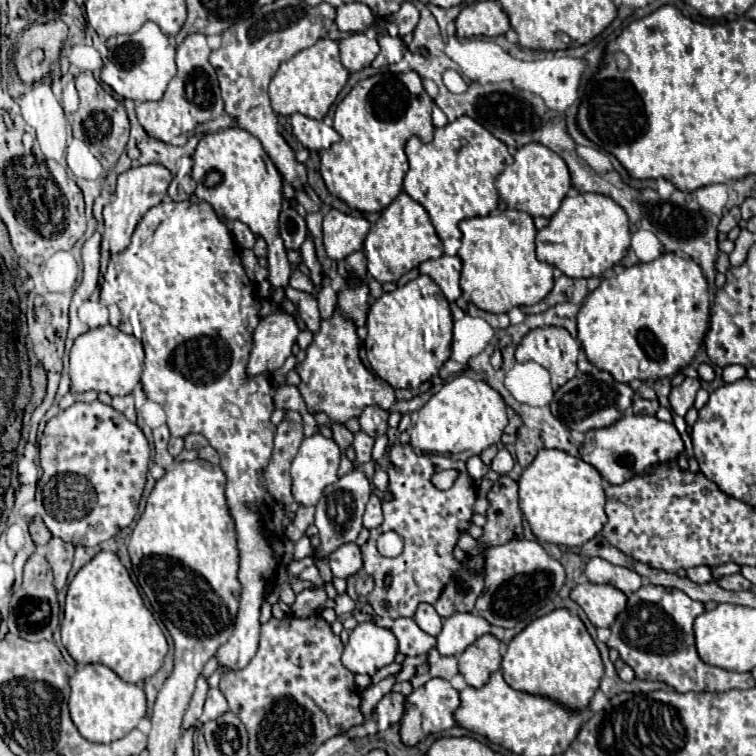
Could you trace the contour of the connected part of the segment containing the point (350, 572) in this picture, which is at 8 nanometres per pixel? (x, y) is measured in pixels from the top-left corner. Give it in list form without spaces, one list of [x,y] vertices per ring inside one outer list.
[[[344,544],[330,556],[330,568],[336,578],[354,576],[362,568],[362,554],[356,544]]]

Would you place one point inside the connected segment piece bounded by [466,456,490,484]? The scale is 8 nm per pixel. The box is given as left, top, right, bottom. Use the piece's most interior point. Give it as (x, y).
(476, 468)

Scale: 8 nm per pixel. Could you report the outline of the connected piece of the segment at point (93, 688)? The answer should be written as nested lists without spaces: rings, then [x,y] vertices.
[[[88,664],[70,676],[70,716],[78,732],[96,744],[124,738],[146,716],[146,696],[138,684],[128,684],[104,664]]]

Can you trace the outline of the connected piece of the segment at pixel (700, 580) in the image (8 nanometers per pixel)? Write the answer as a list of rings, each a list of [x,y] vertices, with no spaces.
[[[708,566],[690,568],[690,570],[686,570],[686,576],[688,576],[692,582],[696,582],[696,584],[706,584],[706,582],[712,580],[712,572],[710,572]]]

